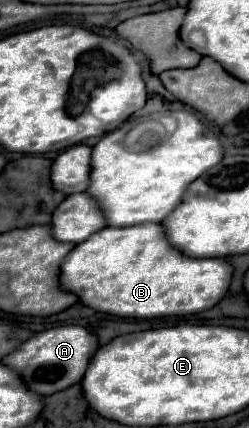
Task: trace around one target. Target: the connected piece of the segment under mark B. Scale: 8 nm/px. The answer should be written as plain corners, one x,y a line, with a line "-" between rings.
156,223
132,227
104,227
90,235
86,241
74,245
60,267
60,287
78,297
78,301
94,311
118,315
126,319
156,319
172,315
192,315
214,307
226,293
232,277
232,267
224,259
184,259
178,251
170,249
162,227

